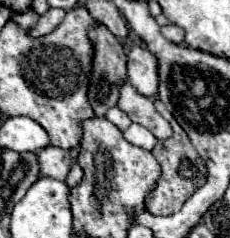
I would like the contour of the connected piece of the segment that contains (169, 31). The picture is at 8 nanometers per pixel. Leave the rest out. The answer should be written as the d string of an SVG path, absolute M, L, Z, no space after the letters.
M166 25L166 27L162 27L162 35L164 35L168 41L176 43L176 45L184 43L184 29L178 27L178 25Z

